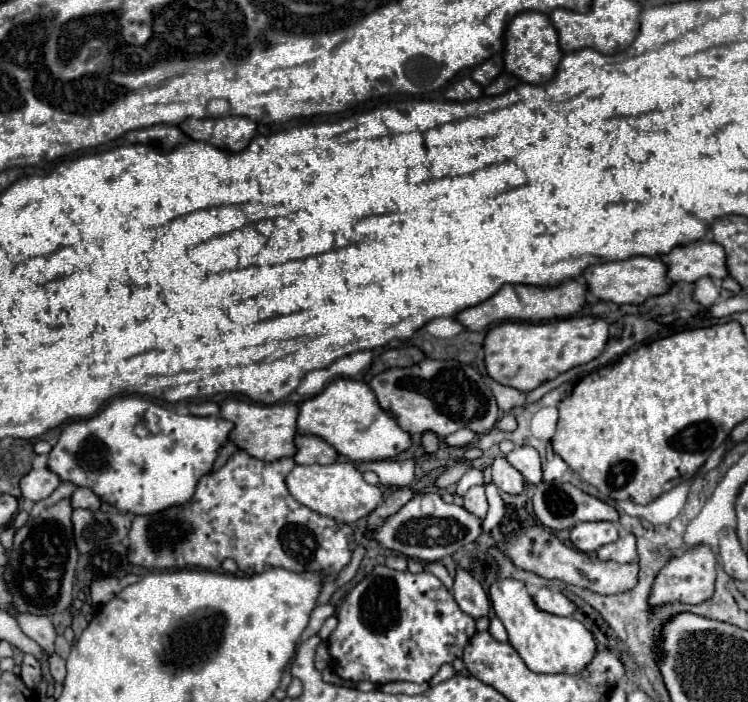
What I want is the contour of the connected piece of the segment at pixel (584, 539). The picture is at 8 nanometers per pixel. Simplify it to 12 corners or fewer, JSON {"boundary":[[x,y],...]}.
{"boundary":[[582,522],[570,532],[582,552],[596,552],[618,538],[612,522]]}

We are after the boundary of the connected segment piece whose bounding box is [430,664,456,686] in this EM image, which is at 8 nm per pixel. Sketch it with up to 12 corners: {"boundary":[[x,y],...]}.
{"boundary":[[452,664],[444,666],[430,680],[430,686],[452,678],[456,670]]}

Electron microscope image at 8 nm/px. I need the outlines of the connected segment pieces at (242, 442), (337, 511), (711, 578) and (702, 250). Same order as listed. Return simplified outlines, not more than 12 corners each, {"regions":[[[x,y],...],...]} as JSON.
{"regions":[[[226,400],[230,440],[260,460],[296,454],[298,406]],[[350,462],[296,464],[300,504],[344,524],[382,502]],[[696,544],[656,576],[648,606],[714,596],[716,552]],[[710,240],[662,256],[672,282],[728,276],[726,252]]]}

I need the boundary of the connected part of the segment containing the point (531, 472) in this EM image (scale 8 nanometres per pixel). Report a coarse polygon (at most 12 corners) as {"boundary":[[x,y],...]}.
{"boundary":[[522,446],[506,454],[506,460],[522,472],[526,482],[540,484],[540,456]]}

